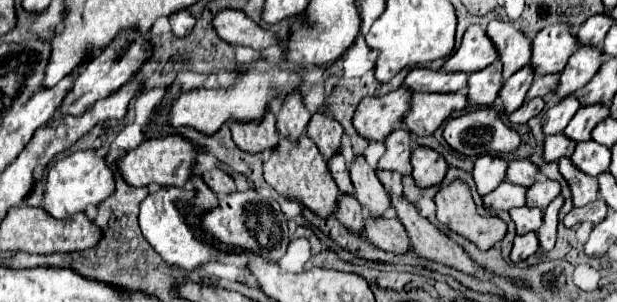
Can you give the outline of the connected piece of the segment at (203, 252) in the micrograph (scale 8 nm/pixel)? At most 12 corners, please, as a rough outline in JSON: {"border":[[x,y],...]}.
{"border":[[159,188],[139,204],[145,240],[183,270],[225,256],[201,242],[175,206],[185,188]]}

